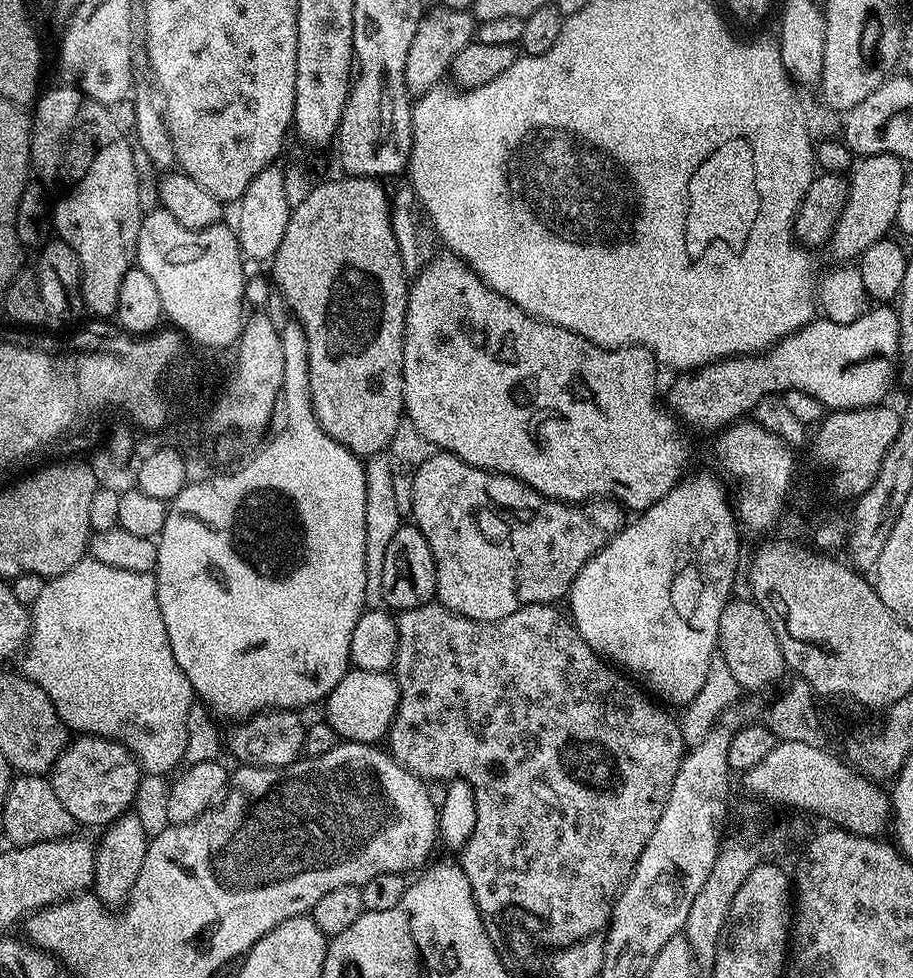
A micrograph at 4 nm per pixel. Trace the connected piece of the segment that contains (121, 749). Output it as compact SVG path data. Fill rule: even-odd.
M77 735L69 739L62 754L56 759L50 779L58 802L70 810L77 825L107 826L133 807L136 791L140 788L142 769L132 751L116 740L101 736Z

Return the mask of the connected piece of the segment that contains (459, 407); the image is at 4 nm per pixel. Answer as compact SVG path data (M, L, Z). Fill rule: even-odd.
M443 255L434 257L428 265L425 263L415 273L416 280L414 276L408 290L408 313L404 323L404 410L407 419L411 420L414 426L418 426L422 438L429 440L433 449L450 452L475 468L500 472L503 476L523 480L552 500L562 500L566 504L583 504L597 498L611 498L632 514L644 512L654 502L670 494L675 484L685 479L688 444L680 433L681 421L663 403L656 404L658 365L650 350L600 348L594 342L562 326L537 320L536 317L523 312L514 302L486 286L486 282L480 280L480 275L468 267L459 256Z

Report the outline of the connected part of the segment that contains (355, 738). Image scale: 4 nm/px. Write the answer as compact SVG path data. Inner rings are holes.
M352 668L329 694L323 705L323 715L328 724L334 726L341 741L349 744L379 745L388 735L388 728L398 710L399 697L400 691L395 675Z

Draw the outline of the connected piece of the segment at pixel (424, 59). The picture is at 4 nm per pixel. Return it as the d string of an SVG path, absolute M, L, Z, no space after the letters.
M437 6L436 9L425 11L424 16L418 22L418 31L414 34L414 39L410 42L410 54L406 54L406 86L409 93L423 94L437 87L441 83L443 76L449 75L454 58L458 58L458 50L466 50L466 46L473 43L476 35L477 21L471 11L463 8L446 8Z

